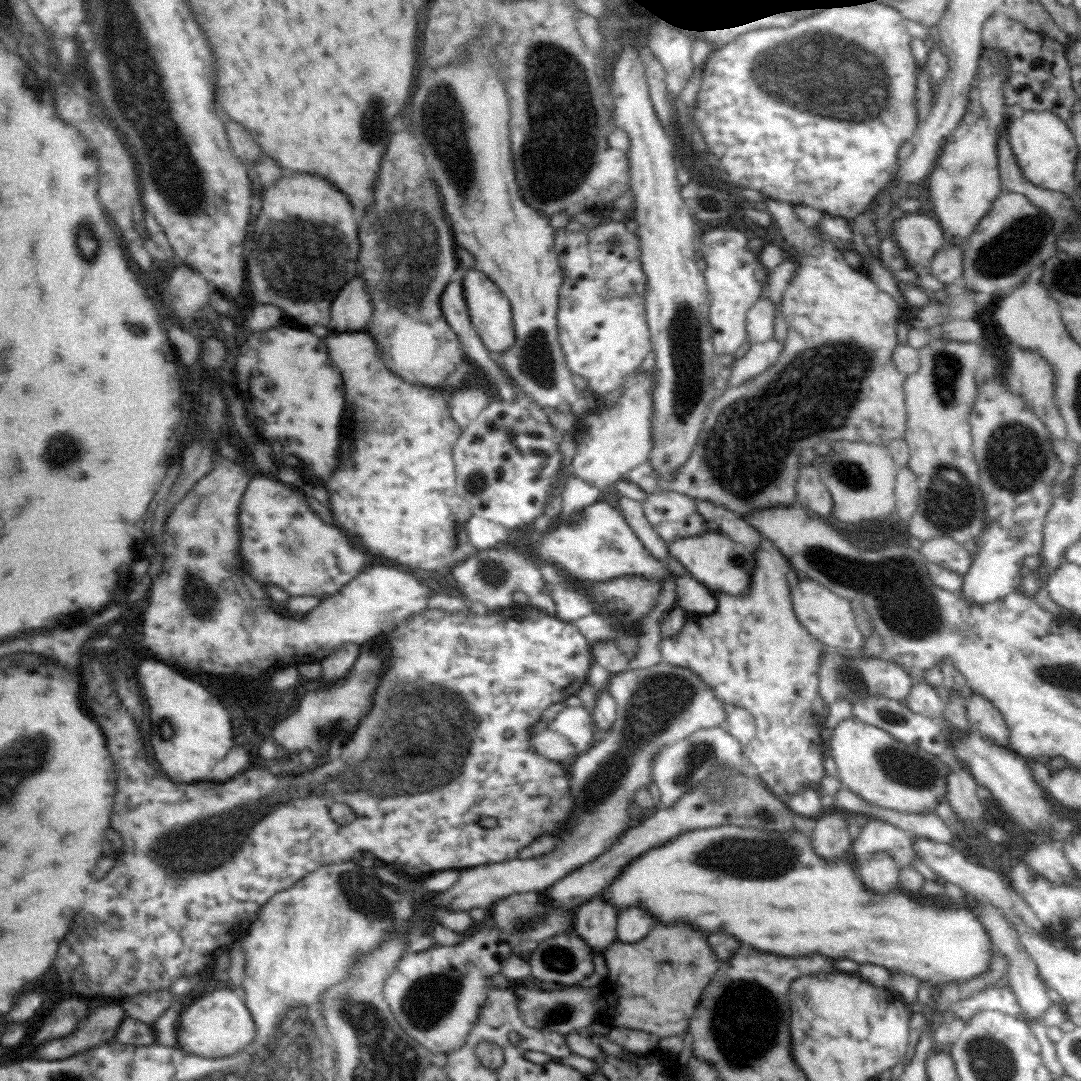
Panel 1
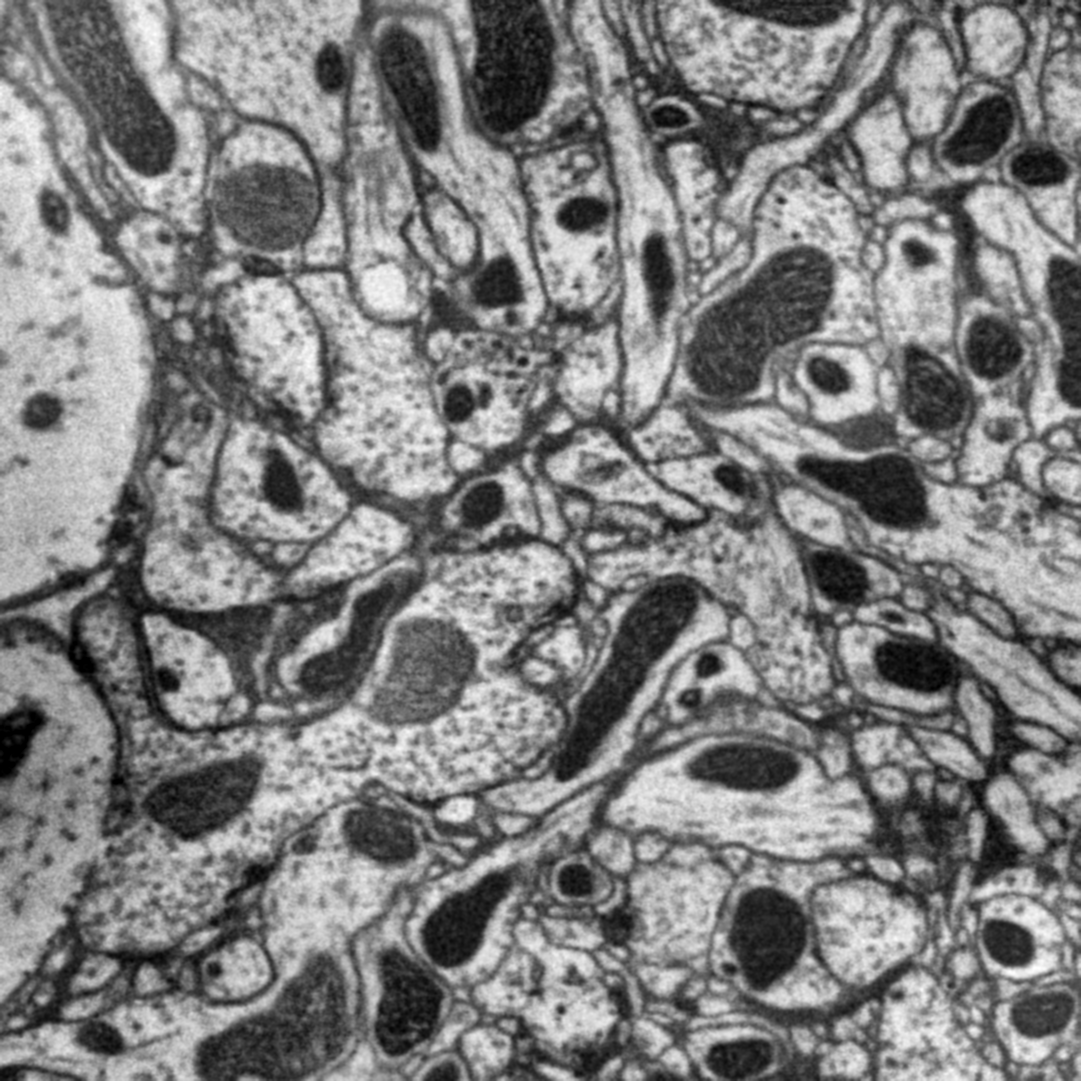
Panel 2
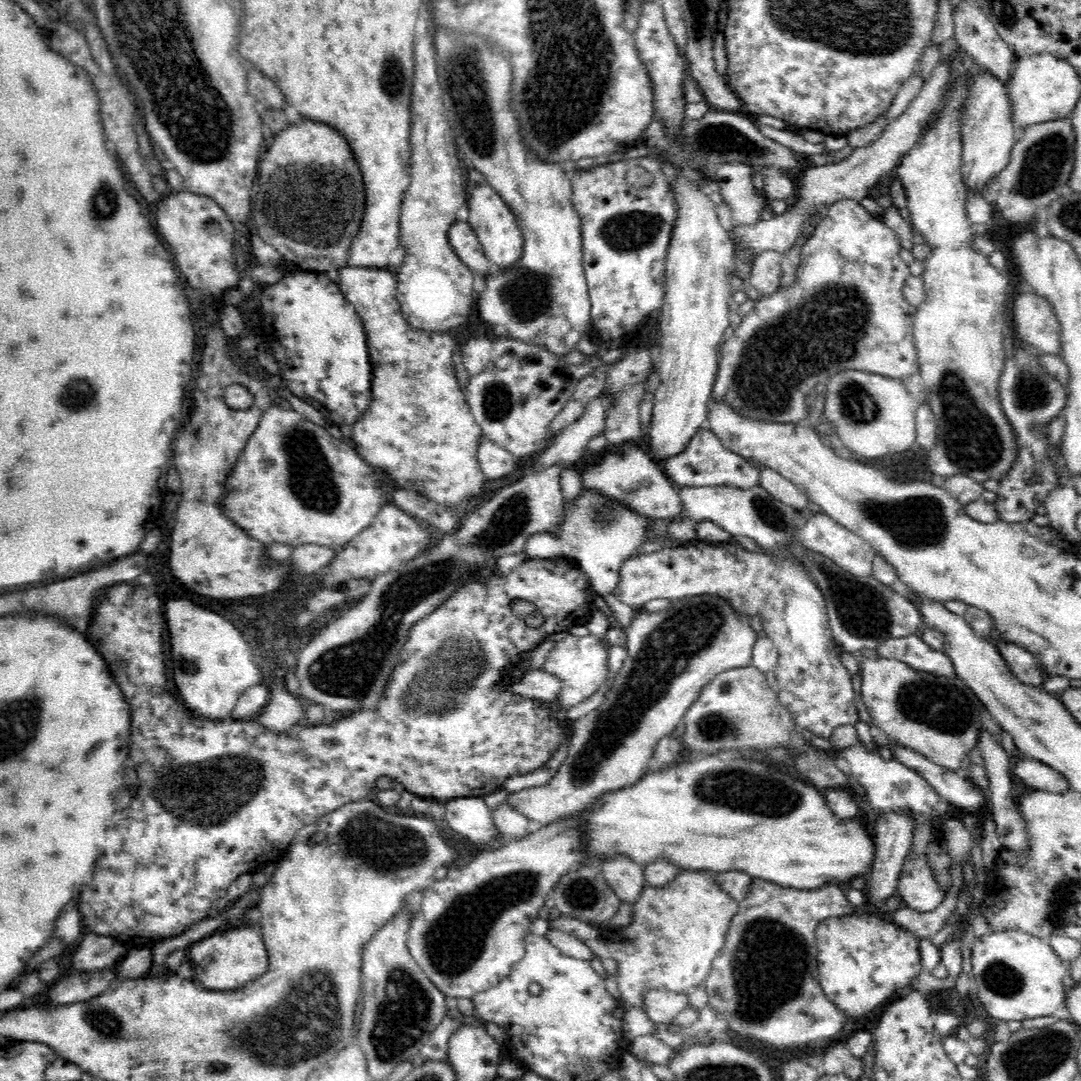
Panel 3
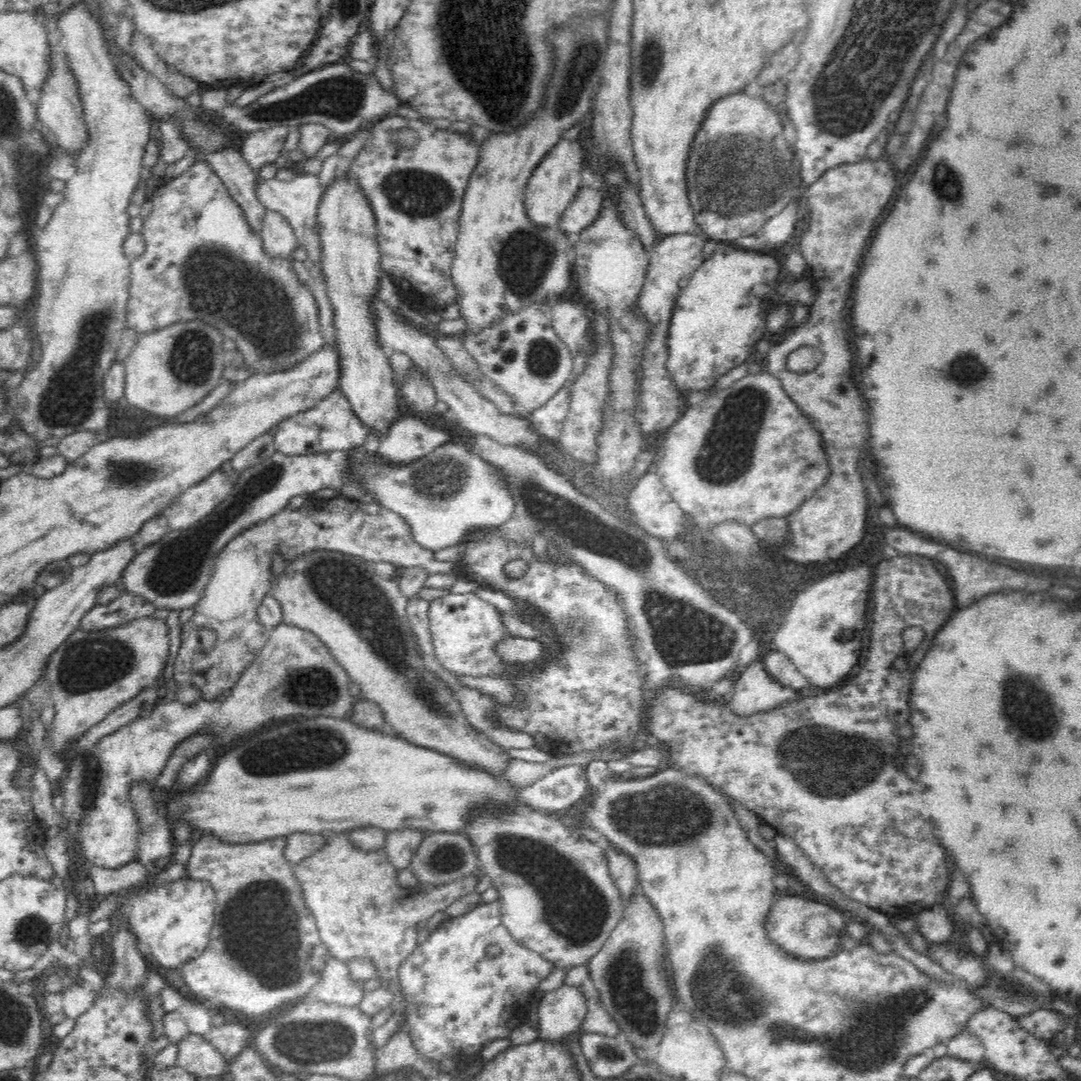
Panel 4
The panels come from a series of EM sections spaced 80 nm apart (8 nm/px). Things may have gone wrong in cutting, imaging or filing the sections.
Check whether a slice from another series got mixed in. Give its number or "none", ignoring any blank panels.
none

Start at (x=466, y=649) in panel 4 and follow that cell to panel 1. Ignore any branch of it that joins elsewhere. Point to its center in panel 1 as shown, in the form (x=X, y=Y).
(x=575, y=723)

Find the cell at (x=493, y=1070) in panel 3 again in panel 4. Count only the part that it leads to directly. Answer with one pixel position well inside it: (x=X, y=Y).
(x=560, y=1012)

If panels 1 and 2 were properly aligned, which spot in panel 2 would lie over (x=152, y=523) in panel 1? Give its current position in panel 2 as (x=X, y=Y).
(x=136, y=475)

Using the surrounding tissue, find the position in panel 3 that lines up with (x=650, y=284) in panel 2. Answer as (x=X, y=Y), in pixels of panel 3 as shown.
(x=692, y=304)

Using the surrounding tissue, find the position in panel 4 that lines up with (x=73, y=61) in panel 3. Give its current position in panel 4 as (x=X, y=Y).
(x=977, y=33)

